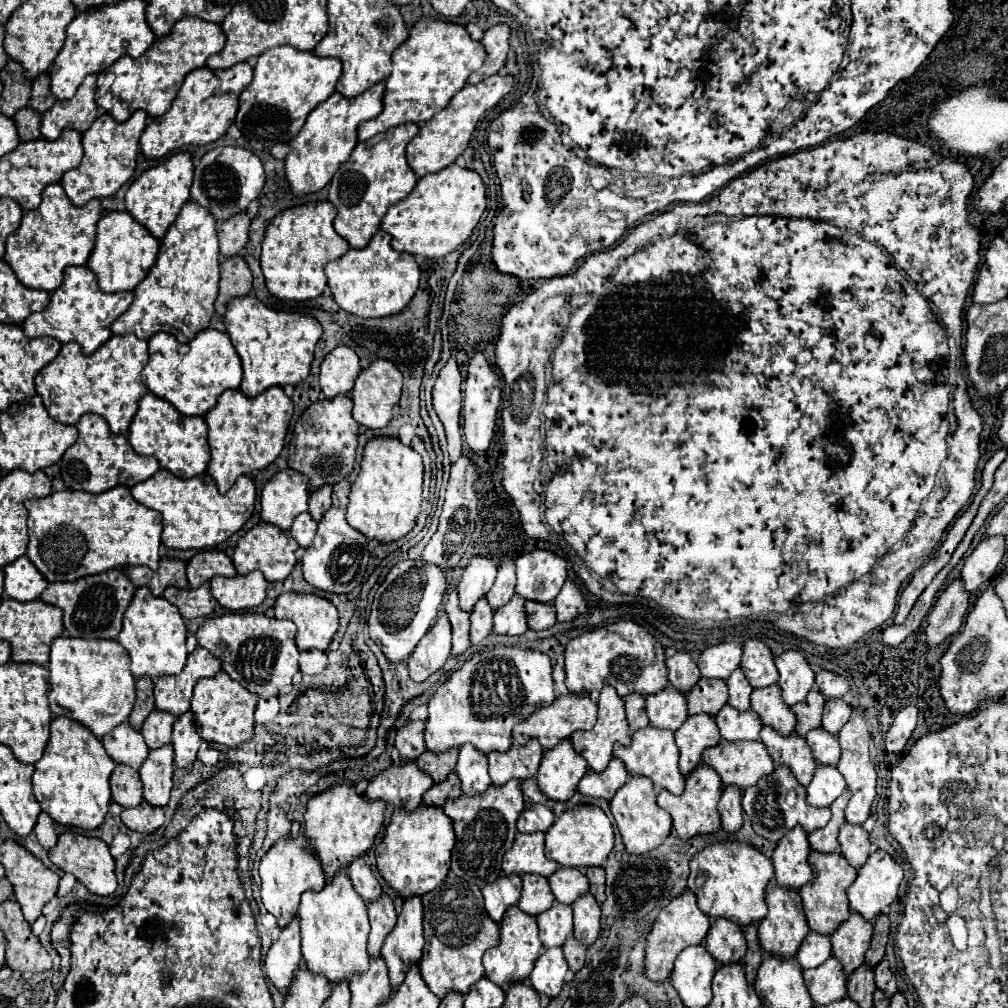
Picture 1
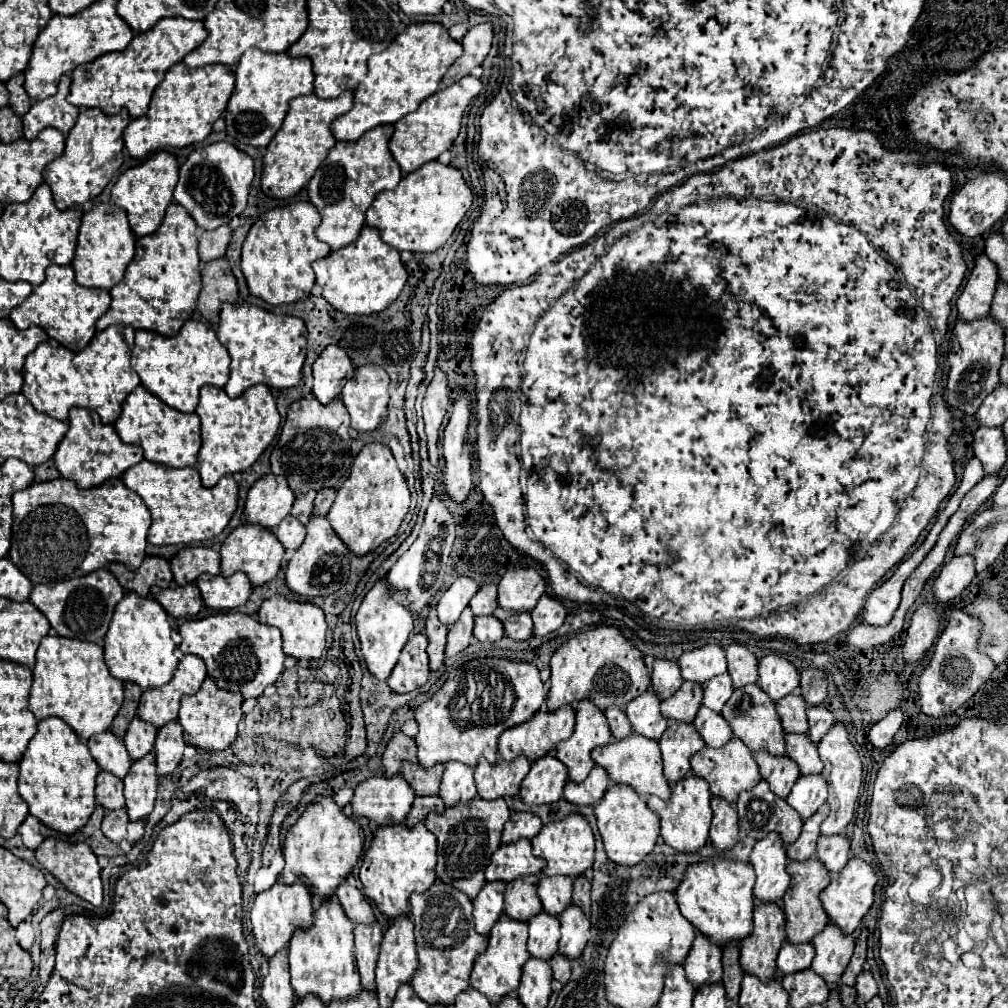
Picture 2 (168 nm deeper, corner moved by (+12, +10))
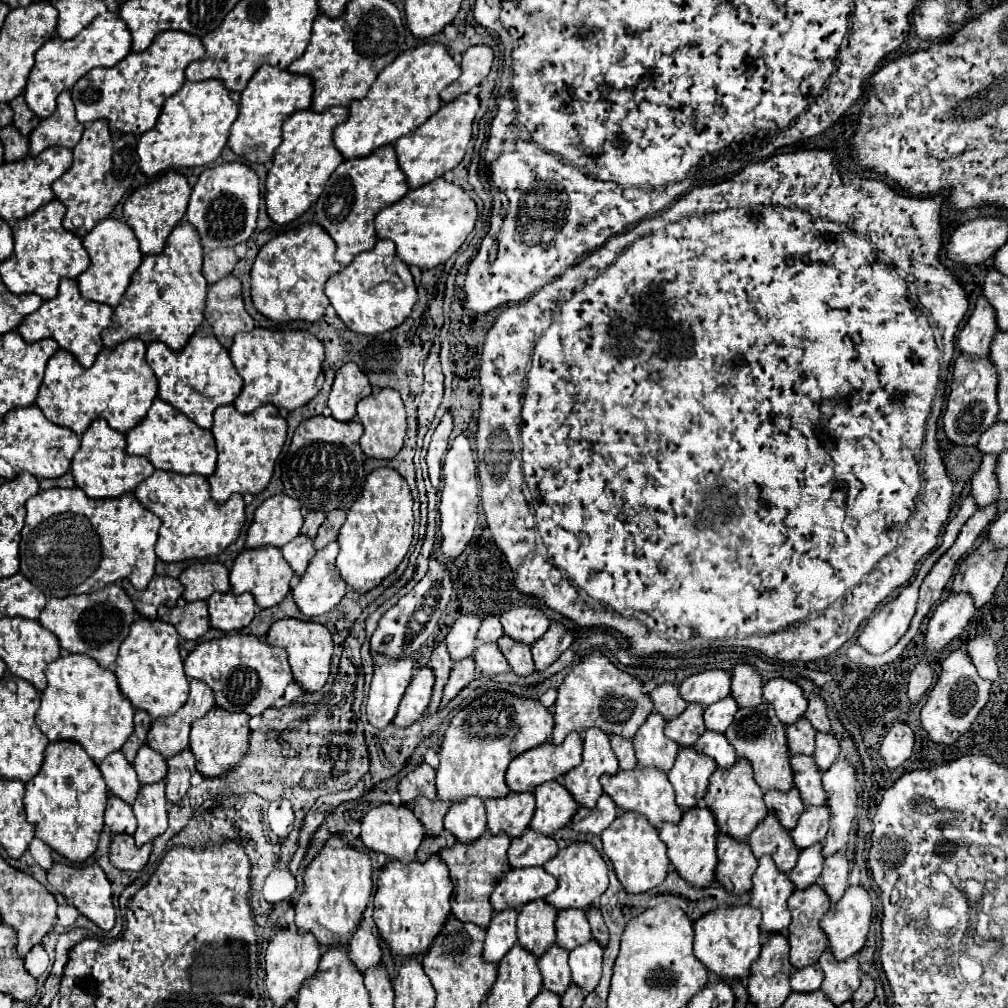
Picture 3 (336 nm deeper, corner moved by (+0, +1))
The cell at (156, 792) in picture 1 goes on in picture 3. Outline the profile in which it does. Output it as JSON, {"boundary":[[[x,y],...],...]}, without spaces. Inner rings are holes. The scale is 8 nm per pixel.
{"boundary":[[[164,780],[144,784],[134,802],[134,814],[138,828],[134,832],[136,846],[152,842],[168,828],[168,804],[164,796]]]}

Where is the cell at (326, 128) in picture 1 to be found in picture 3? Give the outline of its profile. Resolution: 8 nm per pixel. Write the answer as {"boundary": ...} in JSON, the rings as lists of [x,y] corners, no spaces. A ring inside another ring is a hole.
{"boundary":[[[336,106],[324,112],[300,110],[288,118],[282,128],[282,144],[276,148],[272,168],[266,178],[266,208],[268,216],[278,224],[288,224],[304,214],[324,190],[330,174],[344,162],[344,156],[334,148],[334,128],[350,116],[346,106]]]}

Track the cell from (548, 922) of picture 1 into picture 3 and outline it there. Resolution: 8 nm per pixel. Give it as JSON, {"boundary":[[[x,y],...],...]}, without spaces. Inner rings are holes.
{"boundary":[[[552,944],[540,958],[538,966],[544,978],[544,988],[564,994],[564,990],[570,986],[570,966],[568,966],[568,950],[564,950],[558,944]]]}

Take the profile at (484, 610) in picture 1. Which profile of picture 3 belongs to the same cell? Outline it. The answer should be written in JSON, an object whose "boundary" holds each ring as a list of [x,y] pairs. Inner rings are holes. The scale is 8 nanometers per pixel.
{"boundary":[[[466,656],[466,658],[460,660],[460,662],[454,662],[450,680],[448,680],[446,688],[444,688],[442,706],[448,704],[466,684],[470,684],[470,680],[472,680],[474,676],[476,676],[476,666],[474,666],[474,658],[472,658],[472,656]]]}

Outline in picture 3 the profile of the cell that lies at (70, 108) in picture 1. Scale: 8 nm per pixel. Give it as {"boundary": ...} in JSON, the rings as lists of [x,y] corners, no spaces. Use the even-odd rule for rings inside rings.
{"boundary":[[[62,92],[58,96],[58,108],[52,116],[44,118],[30,134],[30,154],[40,154],[46,146],[66,146],[74,148],[84,132],[84,124],[80,124],[74,116],[74,102],[70,92]]]}

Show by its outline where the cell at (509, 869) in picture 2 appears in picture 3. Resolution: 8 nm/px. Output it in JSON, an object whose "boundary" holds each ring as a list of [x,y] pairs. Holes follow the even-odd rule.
{"boundary":[[[542,866],[528,868],[512,868],[504,878],[496,884],[496,890],[490,896],[494,910],[514,908],[520,910],[530,900],[546,898],[552,890],[556,890],[556,878],[544,872]]]}

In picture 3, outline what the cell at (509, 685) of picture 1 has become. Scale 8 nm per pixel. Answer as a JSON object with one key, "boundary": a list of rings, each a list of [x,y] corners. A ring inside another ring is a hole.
{"boundary":[[[506,690],[484,692],[460,708],[450,720],[440,744],[436,790],[440,800],[458,802],[466,796],[496,798],[510,792],[504,774],[512,758],[540,746],[552,734],[554,712],[538,698],[522,698]]]}

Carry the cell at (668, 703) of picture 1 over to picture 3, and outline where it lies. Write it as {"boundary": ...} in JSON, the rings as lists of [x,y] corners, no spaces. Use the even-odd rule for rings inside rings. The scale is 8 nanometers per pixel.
{"boundary":[[[652,712],[640,730],[634,734],[634,750],[640,766],[656,766],[668,772],[676,760],[678,746],[664,734],[666,720],[660,714]]]}

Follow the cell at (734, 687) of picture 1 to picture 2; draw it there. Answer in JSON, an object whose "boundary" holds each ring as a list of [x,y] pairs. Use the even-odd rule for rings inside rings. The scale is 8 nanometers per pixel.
{"boundary":[[[728,673],[714,677],[704,685],[704,699],[702,705],[712,709],[714,713],[720,713],[720,709],[726,705],[726,701],[732,695],[732,681],[728,679]]]}

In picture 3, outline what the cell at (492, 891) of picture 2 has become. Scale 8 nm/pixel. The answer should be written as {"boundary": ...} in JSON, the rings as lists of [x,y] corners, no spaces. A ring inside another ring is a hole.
{"boundary":[[[504,910],[500,914],[494,912],[484,942],[484,960],[498,964],[502,956],[516,944],[516,910]]]}

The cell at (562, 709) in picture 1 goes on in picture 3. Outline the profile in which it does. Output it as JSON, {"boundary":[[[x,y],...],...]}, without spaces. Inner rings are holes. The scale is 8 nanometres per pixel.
{"boundary":[[[578,732],[568,734],[568,738],[564,738],[562,744],[554,744],[550,740],[546,740],[542,746],[536,746],[534,750],[526,750],[524,754],[516,756],[506,772],[506,782],[510,786],[510,790],[514,792],[524,792],[524,790],[534,790],[538,784],[544,784],[548,780],[556,780],[562,774],[566,774],[568,770],[572,770],[574,766],[578,766],[582,762],[582,738]]]}

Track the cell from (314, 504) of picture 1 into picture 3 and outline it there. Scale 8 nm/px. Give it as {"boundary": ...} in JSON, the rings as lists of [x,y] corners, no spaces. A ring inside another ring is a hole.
{"boundary":[[[316,510],[316,512],[310,512],[306,518],[304,518],[304,526],[302,526],[302,532],[310,538],[316,536],[316,530],[320,528],[320,524],[324,522],[326,514],[322,510]]]}

